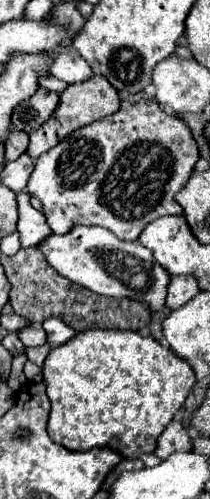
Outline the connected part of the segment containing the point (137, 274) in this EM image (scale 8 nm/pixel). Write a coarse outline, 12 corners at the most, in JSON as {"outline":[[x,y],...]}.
{"outline":[[74,227],[38,247],[98,295],[166,309],[170,275],[138,241]]}

